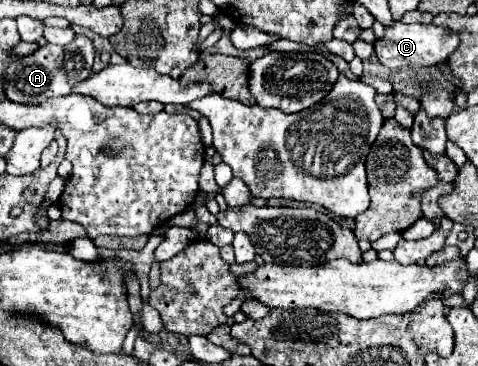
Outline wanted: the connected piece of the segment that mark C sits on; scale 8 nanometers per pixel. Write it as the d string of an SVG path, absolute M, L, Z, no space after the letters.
M394 22L392 28L386 28L384 40L374 44L378 60L392 68L428 68L428 66L438 66L450 58L450 54L458 48L460 40L458 36L444 28L444 26L434 26L434 24L404 24L404 22Z

